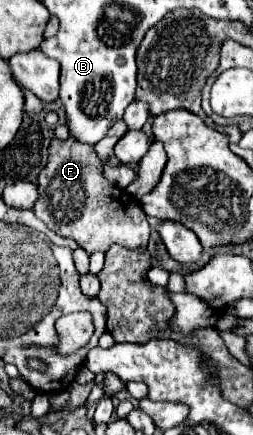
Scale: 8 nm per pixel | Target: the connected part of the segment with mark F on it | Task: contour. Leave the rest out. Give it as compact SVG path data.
M69 136L65 142L57 138L51 142L49 162L39 174L39 198L33 206L33 212L57 234L73 238L83 250L87 250L87 254L95 250L107 252L111 244L119 244L127 248L145 248L149 240L149 224L141 204L133 202L133 196L129 196L127 192L123 194L121 188L109 184L107 180L101 180L101 164L97 164L97 156L93 156L93 148L89 144L77 142L73 136Z

